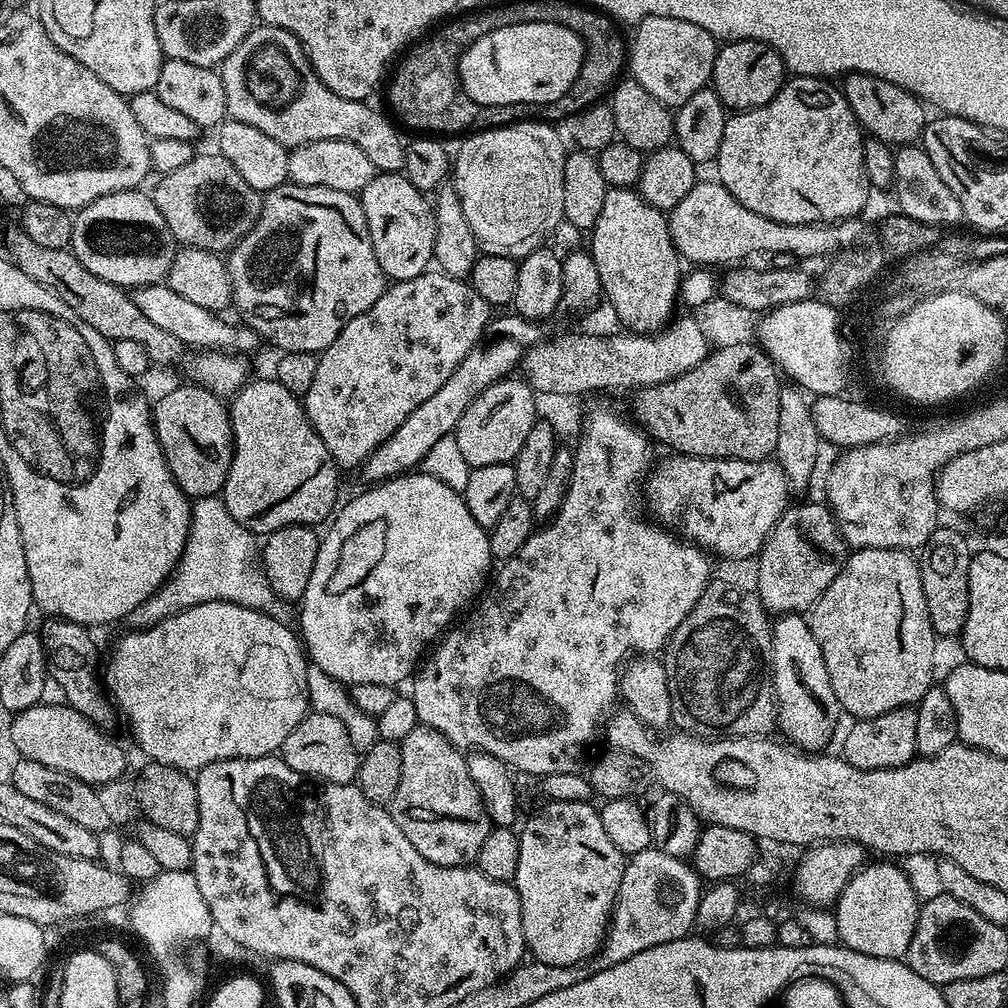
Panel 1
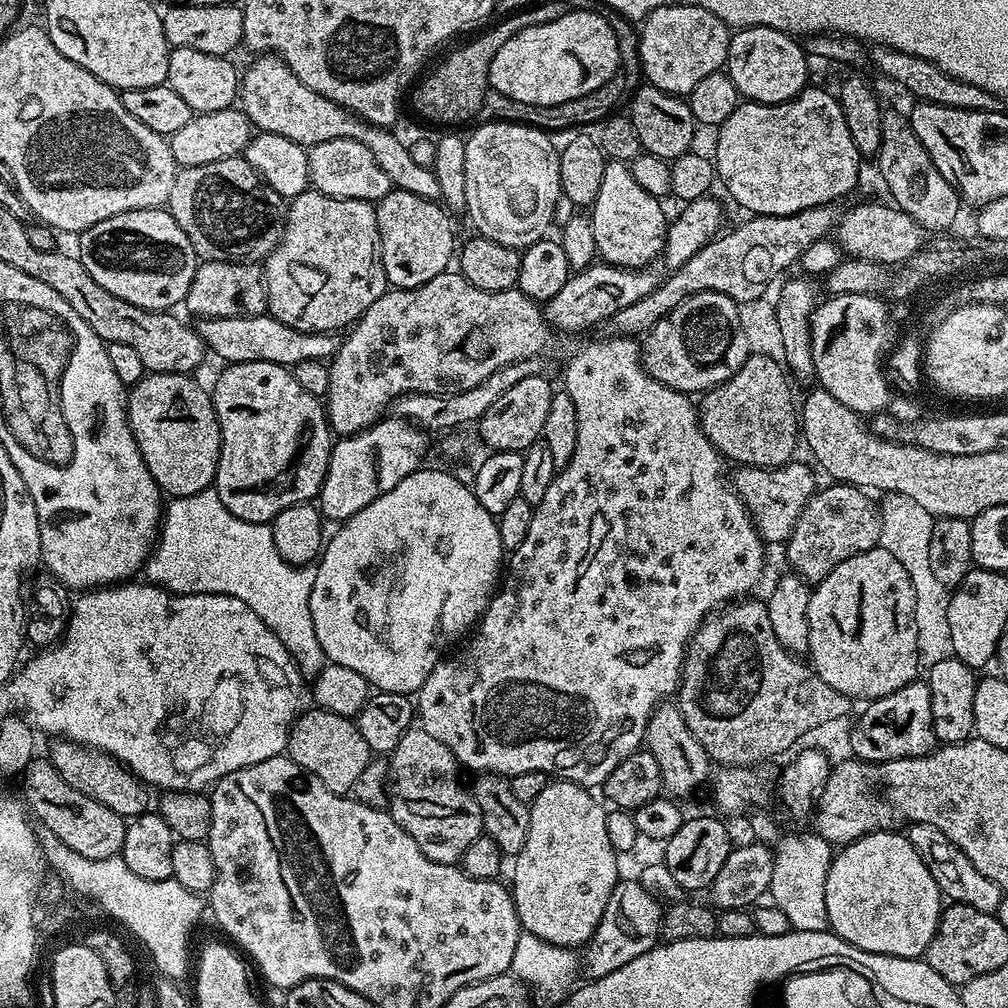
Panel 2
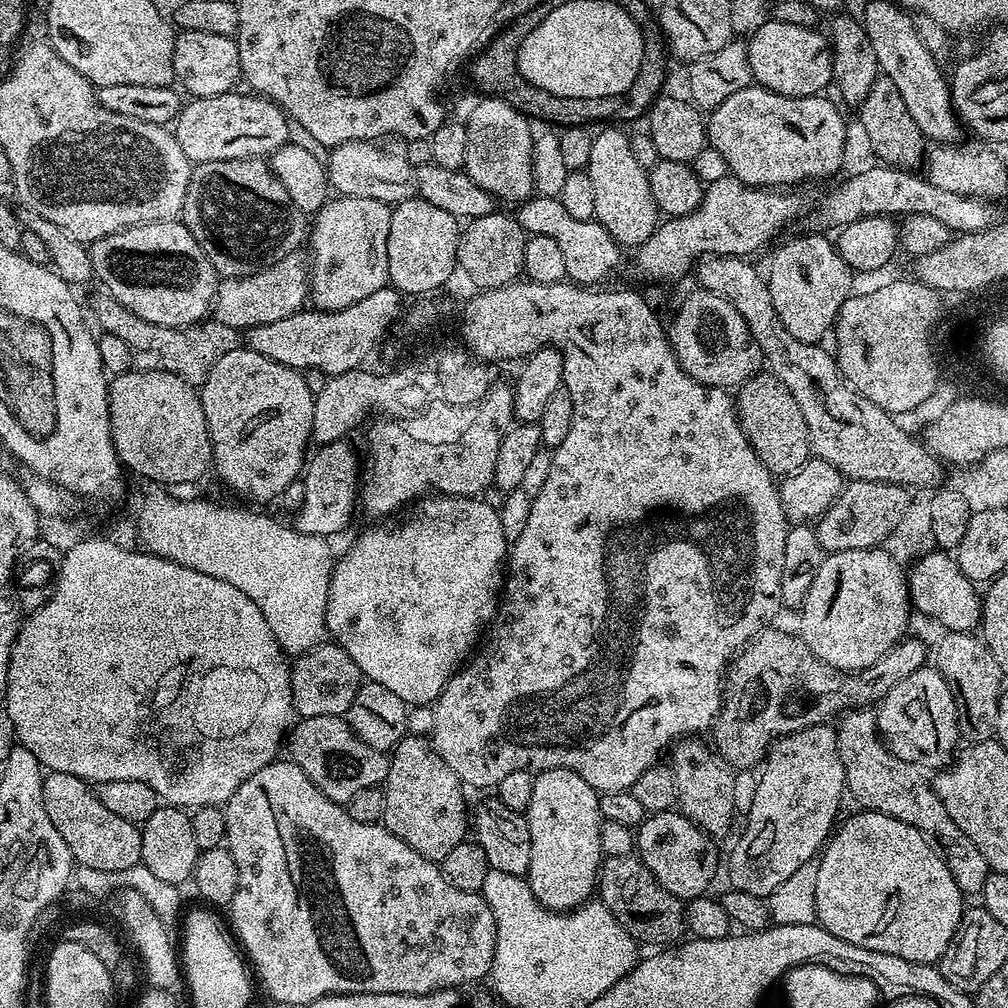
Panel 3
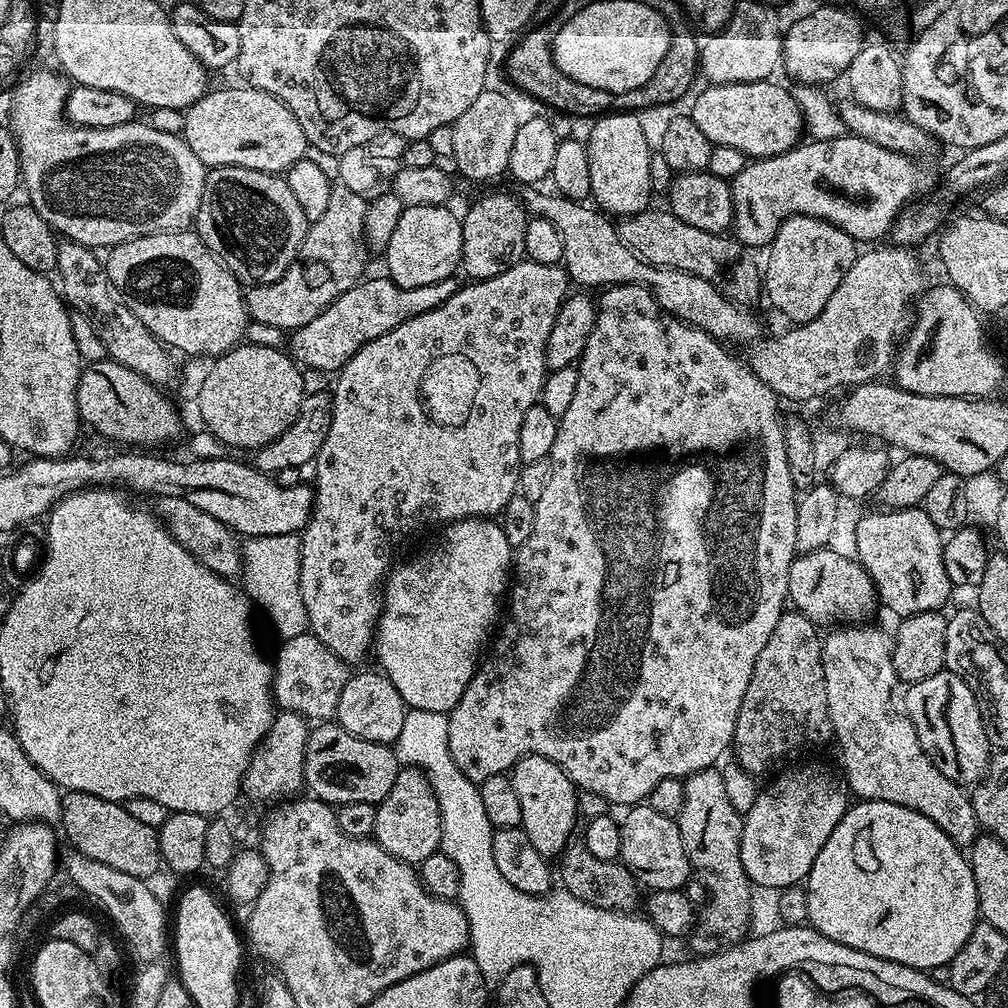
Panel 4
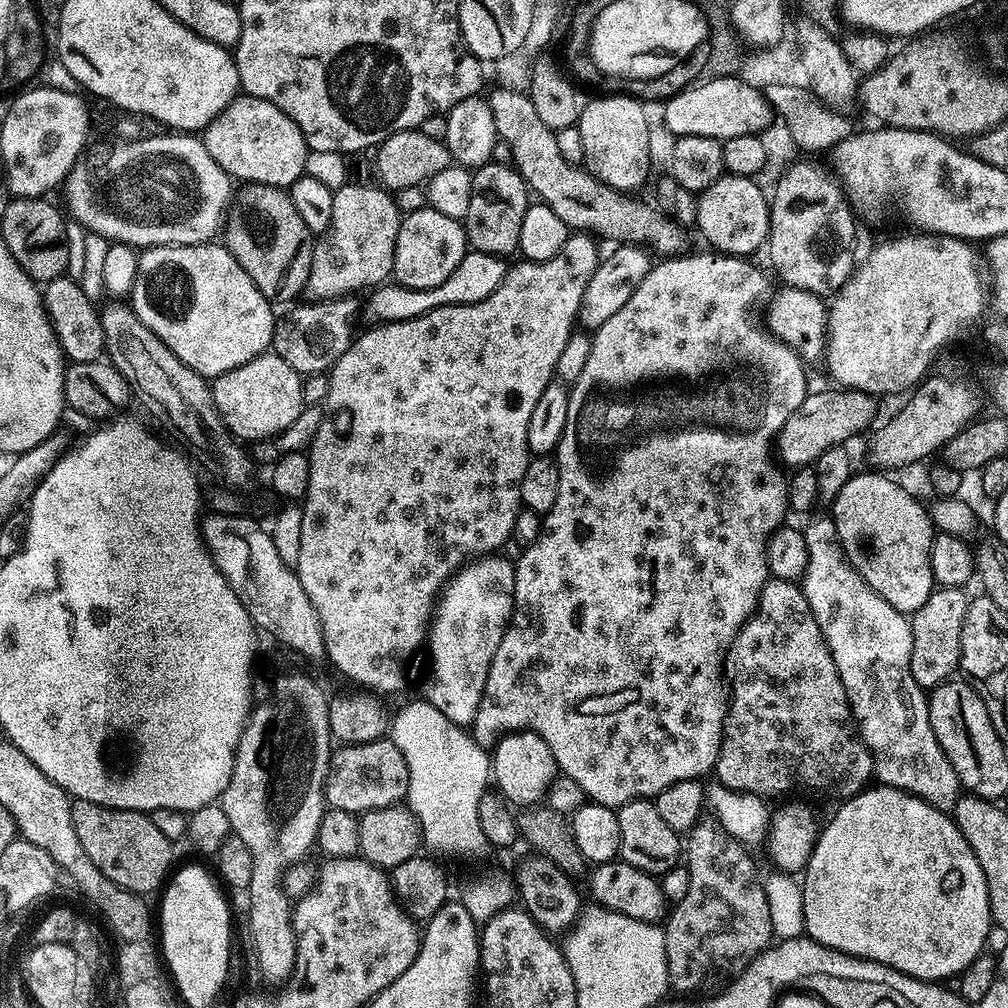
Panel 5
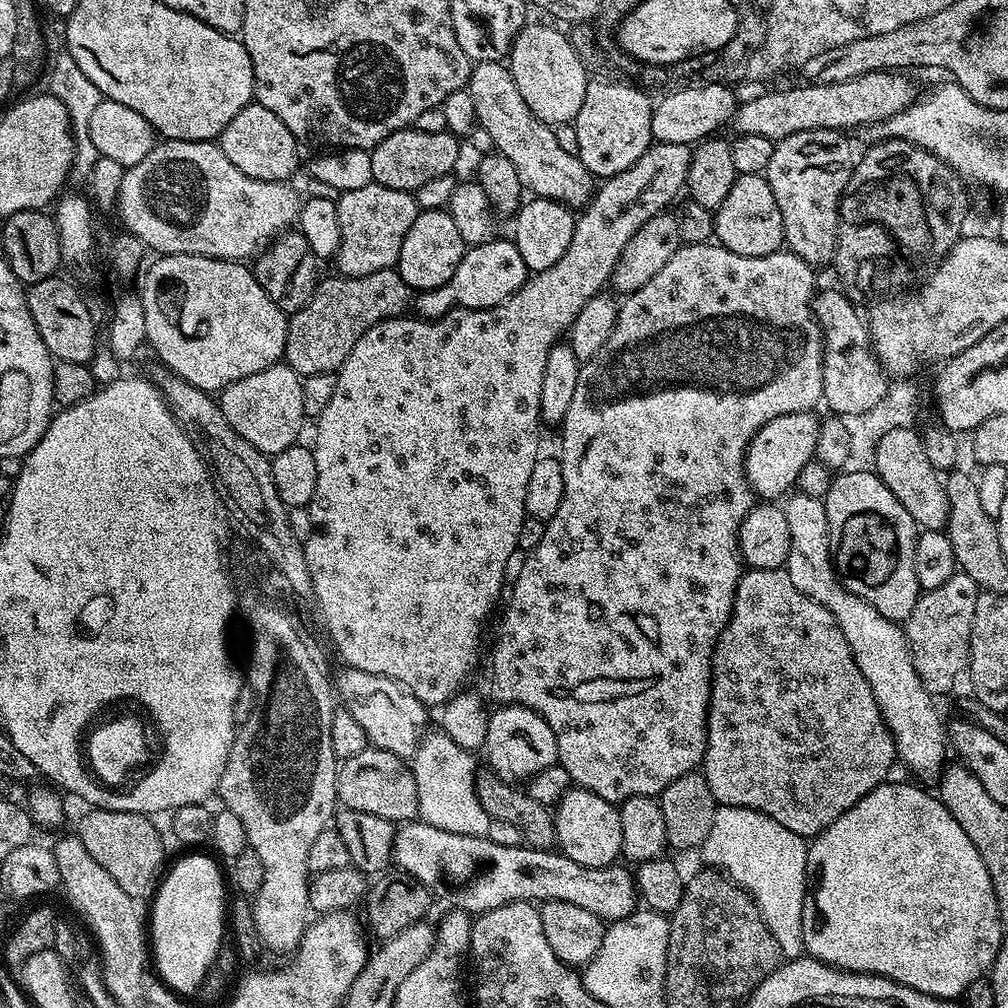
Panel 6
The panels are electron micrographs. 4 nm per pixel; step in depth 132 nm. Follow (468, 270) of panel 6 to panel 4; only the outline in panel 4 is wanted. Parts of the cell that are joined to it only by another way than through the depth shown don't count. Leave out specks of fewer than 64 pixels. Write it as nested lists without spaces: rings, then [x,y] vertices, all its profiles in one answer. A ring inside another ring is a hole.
[[[387,278],[381,280],[361,279],[346,294],[342,294],[318,318],[306,322],[306,326],[295,329],[290,336],[290,355],[297,365],[304,368],[322,370],[329,374],[339,373],[366,342],[374,342],[374,338],[382,338],[394,326],[402,326],[410,318],[418,314],[426,314],[426,310],[434,310],[446,298],[456,293],[458,284],[449,278],[442,282],[430,282],[430,286],[414,286],[403,288]]]

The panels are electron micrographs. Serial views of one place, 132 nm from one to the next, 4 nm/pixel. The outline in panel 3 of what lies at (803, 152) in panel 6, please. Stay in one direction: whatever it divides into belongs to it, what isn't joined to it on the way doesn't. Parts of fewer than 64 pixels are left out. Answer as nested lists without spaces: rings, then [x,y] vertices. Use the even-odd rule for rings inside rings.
[[[816,234],[820,236],[796,236],[793,240],[788,240],[784,245],[781,246],[780,249],[776,252],[776,257],[772,260],[772,265],[769,266],[768,272],[766,268],[766,279],[768,282],[768,289],[770,290],[770,302],[774,302],[774,310],[778,310],[778,318],[782,318],[782,326],[786,326],[786,330],[790,335],[794,338],[798,338],[798,342],[806,342],[807,344],[819,345],[821,343],[820,340],[824,335],[831,333],[833,331],[836,316],[842,310],[842,302],[846,302],[848,297],[853,295],[854,288],[852,288],[852,279],[854,279],[854,273],[851,268],[849,268],[847,262],[843,260],[838,254],[838,250],[836,249],[835,243],[831,239],[828,240],[827,235],[824,234]]]

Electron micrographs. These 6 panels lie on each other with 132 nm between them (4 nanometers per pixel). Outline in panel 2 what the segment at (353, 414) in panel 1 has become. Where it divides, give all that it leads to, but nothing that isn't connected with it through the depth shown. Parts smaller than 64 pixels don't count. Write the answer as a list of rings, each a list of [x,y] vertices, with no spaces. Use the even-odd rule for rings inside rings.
[[[456,270],[438,274],[438,278],[430,278],[430,282],[426,282],[417,288],[392,288],[384,292],[382,298],[378,298],[378,302],[374,302],[374,306],[367,308],[360,316],[360,319],[351,325],[348,334],[349,336],[339,343],[335,356],[332,357],[328,364],[330,386],[326,397],[326,411],[328,414],[328,427],[332,429],[337,437],[352,436],[354,433],[363,430],[363,428],[368,428],[371,424],[375,424],[377,420],[385,415],[386,409],[391,405],[392,401],[409,392],[445,394],[470,390],[472,387],[478,386],[484,378],[489,377],[494,370],[498,370],[510,362],[521,358],[539,357],[541,355],[540,351],[551,342],[552,336],[554,337],[553,329],[550,327],[548,319],[544,317],[543,307],[526,294],[522,294],[519,287],[511,288],[510,290],[498,290],[497,292],[478,290],[478,286],[471,284],[466,277],[460,275],[459,271]]]

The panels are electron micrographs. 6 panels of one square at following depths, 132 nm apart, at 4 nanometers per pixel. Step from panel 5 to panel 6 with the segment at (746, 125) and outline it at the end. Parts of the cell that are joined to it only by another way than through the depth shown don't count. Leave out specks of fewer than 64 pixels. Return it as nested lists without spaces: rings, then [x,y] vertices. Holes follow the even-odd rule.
[[[706,84],[684,88],[681,93],[669,92],[652,110],[652,139],[662,144],[695,145],[707,140],[736,115],[738,103],[733,89],[726,84]]]

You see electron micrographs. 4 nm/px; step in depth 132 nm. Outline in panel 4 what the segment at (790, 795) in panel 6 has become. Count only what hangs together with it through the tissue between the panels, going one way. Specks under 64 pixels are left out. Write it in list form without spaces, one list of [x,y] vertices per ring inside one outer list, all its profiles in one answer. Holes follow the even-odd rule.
[[[786,610],[780,615],[778,626],[774,626],[774,634],[762,646],[758,662],[754,662],[754,674],[738,710],[731,746],[731,751],[736,752],[735,763],[750,773],[761,774],[795,748],[833,739],[820,657],[822,636],[816,632],[819,632],[817,625],[803,614]]]

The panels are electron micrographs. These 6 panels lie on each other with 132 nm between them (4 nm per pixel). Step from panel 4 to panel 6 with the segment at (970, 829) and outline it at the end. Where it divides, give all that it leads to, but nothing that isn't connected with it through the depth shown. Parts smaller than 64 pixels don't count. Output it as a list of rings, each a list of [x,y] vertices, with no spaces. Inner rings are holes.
[[[797,491],[795,495],[789,495],[788,504],[783,505],[786,526],[790,530],[790,550],[786,565],[790,582],[794,582],[794,586],[798,586],[802,594],[814,598],[814,602],[826,606],[836,616],[838,626],[842,626],[842,634],[846,634],[846,642],[850,642],[858,668],[862,670],[866,682],[870,682],[870,690],[878,702],[878,710],[884,715],[886,726],[892,732],[899,763],[901,765],[904,763],[914,775],[921,776],[924,780],[935,781],[946,767],[944,755],[950,752],[949,745],[946,743],[946,724],[940,721],[940,712],[932,701],[935,700],[933,693],[928,692],[926,686],[922,686],[922,678],[918,678],[918,670],[914,670],[912,652],[908,648],[908,637],[904,635],[904,629],[897,621],[882,618],[882,614],[878,614],[878,610],[874,610],[870,602],[866,602],[858,594],[844,588],[834,567],[832,549],[834,541],[828,531],[824,501],[810,498],[802,491]]]

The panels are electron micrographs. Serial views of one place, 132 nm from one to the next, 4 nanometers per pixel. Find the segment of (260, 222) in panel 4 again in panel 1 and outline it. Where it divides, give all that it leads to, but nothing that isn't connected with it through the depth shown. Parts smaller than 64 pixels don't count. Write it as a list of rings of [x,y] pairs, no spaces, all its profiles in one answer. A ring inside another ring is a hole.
[[[211,150],[205,156],[200,156],[200,154],[193,155],[190,162],[186,162],[186,166],[181,166],[178,170],[173,172],[165,172],[159,177],[160,180],[156,184],[156,192],[154,191],[154,199],[158,210],[162,214],[162,218],[166,218],[166,226],[170,226],[172,231],[172,236],[181,245],[187,246],[189,248],[201,248],[207,252],[214,252],[217,254],[227,253],[229,250],[235,248],[236,243],[239,242],[241,238],[246,235],[256,224],[256,220],[260,216],[260,206],[262,203],[261,193],[254,190],[254,186],[250,186],[250,182],[246,182],[246,178],[242,178],[242,174],[238,174],[238,170],[234,170],[234,166],[230,166],[230,162],[226,162],[226,158],[220,155],[219,151]]]

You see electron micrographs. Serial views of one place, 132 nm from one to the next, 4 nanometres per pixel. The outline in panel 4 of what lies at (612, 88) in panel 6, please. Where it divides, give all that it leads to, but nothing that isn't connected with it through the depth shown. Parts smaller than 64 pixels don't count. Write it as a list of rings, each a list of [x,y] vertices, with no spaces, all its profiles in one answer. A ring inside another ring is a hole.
[[[613,111],[611,114],[601,115],[593,123],[597,124],[586,135],[590,158],[591,199],[597,200],[595,203],[605,213],[616,218],[647,212],[651,205],[648,203],[654,199],[650,180],[651,156],[654,152],[651,147],[648,148],[648,136],[639,119],[639,115],[630,112]]]

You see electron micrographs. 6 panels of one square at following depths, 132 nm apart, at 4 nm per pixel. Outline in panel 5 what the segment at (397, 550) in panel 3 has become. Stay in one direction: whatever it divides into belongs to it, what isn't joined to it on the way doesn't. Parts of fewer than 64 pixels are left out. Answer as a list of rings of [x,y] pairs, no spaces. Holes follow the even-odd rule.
[[[484,554],[465,563],[439,593],[426,628],[428,681],[423,699],[461,726],[471,725],[478,714],[490,662],[512,619],[516,570],[511,559],[500,555]]]

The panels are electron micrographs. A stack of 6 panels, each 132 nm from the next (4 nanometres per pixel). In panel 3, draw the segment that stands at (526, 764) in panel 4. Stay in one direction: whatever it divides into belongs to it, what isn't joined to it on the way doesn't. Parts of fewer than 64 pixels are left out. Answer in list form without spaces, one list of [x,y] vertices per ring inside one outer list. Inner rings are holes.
[[[554,768],[537,771],[535,778],[534,788],[530,793],[530,806],[526,813],[528,829],[530,830],[530,866],[528,867],[526,879],[534,898],[538,900],[542,907],[549,908],[551,912],[571,912],[573,908],[579,908],[580,905],[589,903],[591,896],[588,895],[590,895],[591,892],[593,895],[598,888],[598,877],[602,863],[602,853],[600,850],[600,825],[602,823],[600,797],[596,789],[587,785],[585,779],[580,778],[572,769]]]

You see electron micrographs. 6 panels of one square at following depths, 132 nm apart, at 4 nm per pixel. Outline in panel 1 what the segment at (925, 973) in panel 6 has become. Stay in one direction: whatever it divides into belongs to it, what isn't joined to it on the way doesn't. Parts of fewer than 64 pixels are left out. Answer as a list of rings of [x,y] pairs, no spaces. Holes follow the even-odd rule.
[[[896,862],[865,863],[846,882],[834,905],[839,943],[850,950],[870,954],[874,958],[898,960],[908,955],[910,938],[918,922],[921,897],[916,897],[912,880]]]

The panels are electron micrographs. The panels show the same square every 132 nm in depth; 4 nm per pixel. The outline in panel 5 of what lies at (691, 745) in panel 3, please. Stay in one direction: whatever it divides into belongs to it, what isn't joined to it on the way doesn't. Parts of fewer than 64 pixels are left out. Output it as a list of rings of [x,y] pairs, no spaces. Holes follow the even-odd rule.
[[[702,818],[692,827],[691,832],[686,836],[686,867],[690,874],[690,890],[686,890],[686,898],[675,901],[671,905],[670,911],[667,913],[666,919],[663,921],[664,941],[666,942],[666,962],[668,963],[668,983],[671,991],[676,994],[696,994],[699,988],[715,989],[719,980],[727,981],[729,978],[735,978],[748,967],[748,964],[759,956],[765,948],[773,943],[774,933],[772,931],[772,923],[770,922],[770,906],[768,905],[768,895],[764,889],[765,881],[760,880],[760,876],[756,873],[756,864],[752,861],[752,856],[739,844],[739,839],[733,838],[729,833],[725,832],[715,819]]]

